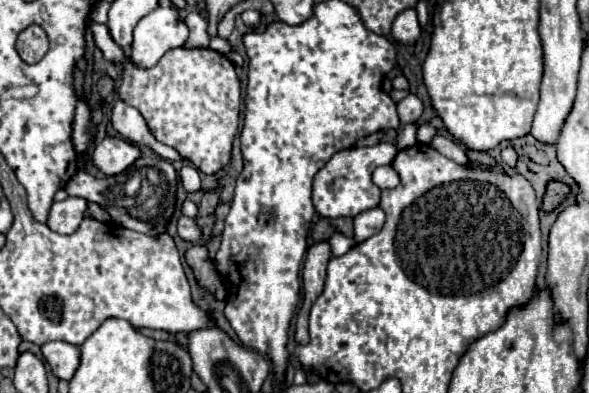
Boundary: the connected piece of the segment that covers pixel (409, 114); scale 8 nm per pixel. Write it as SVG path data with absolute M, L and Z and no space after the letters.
M408 94L404 100L398 102L398 116L400 116L400 126L397 129L397 135L393 144L395 145L398 141L398 136L400 135L400 130L404 124L408 122L418 122L420 114L423 113L423 102L414 96L414 94Z

